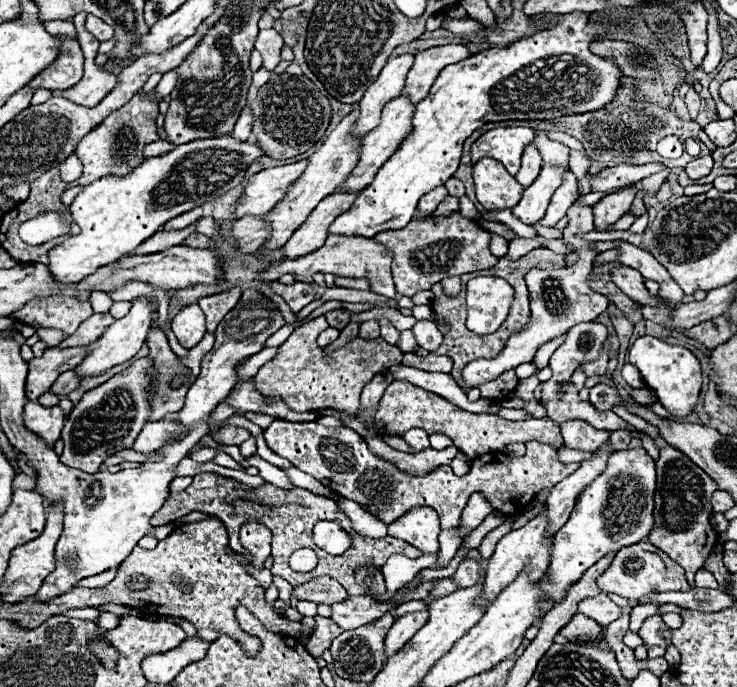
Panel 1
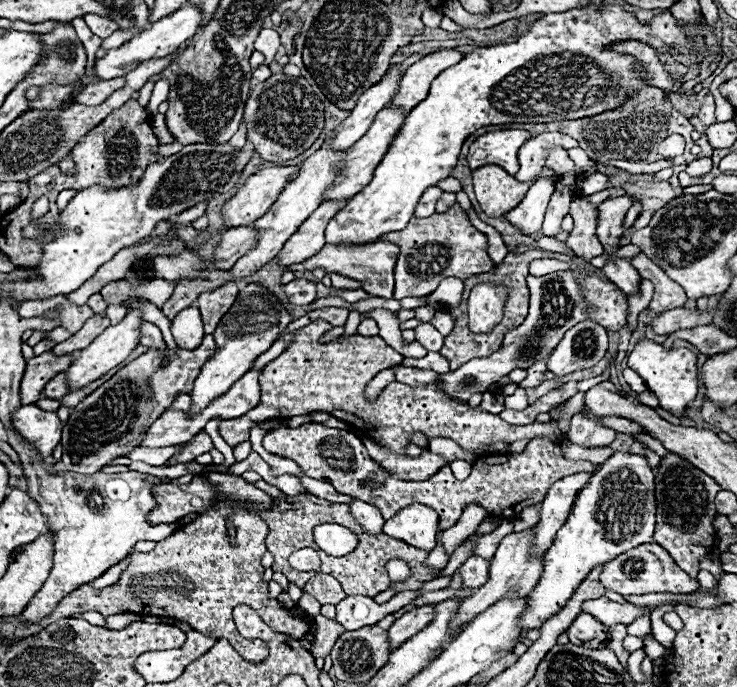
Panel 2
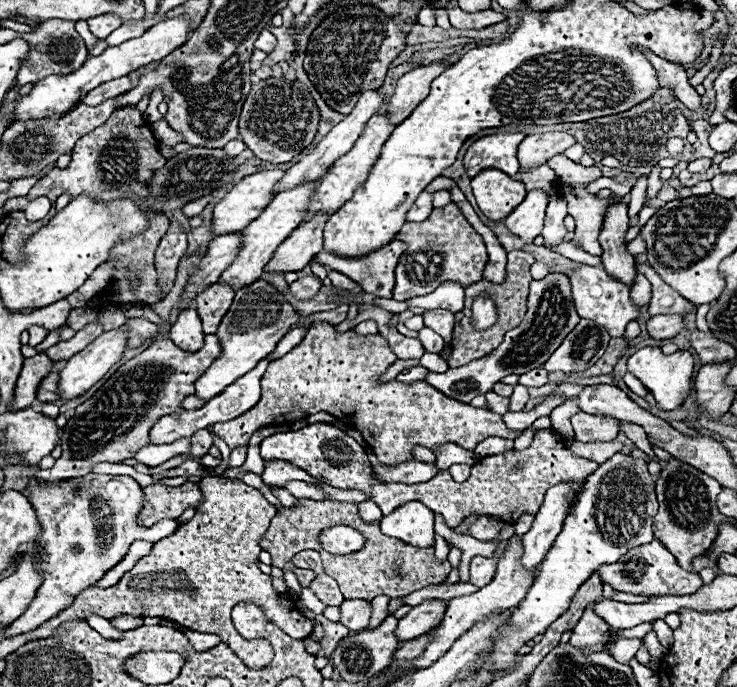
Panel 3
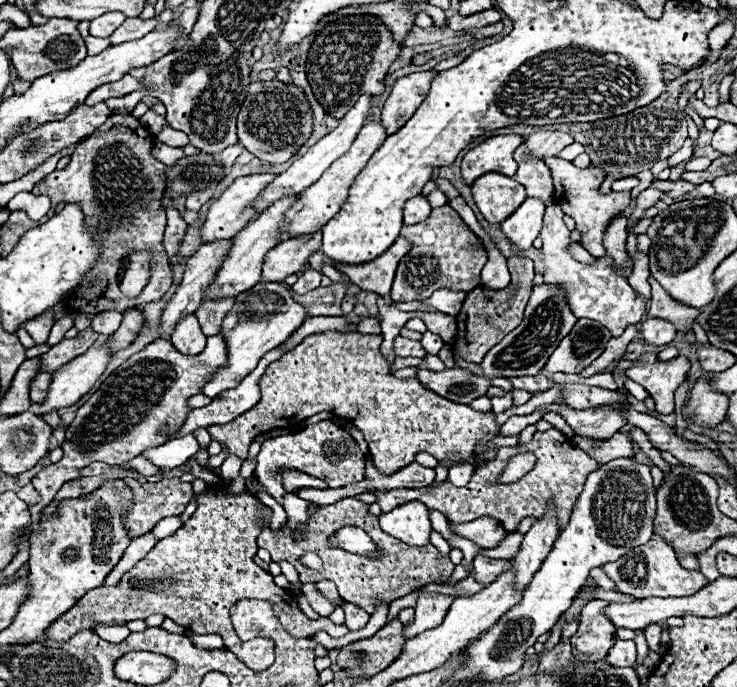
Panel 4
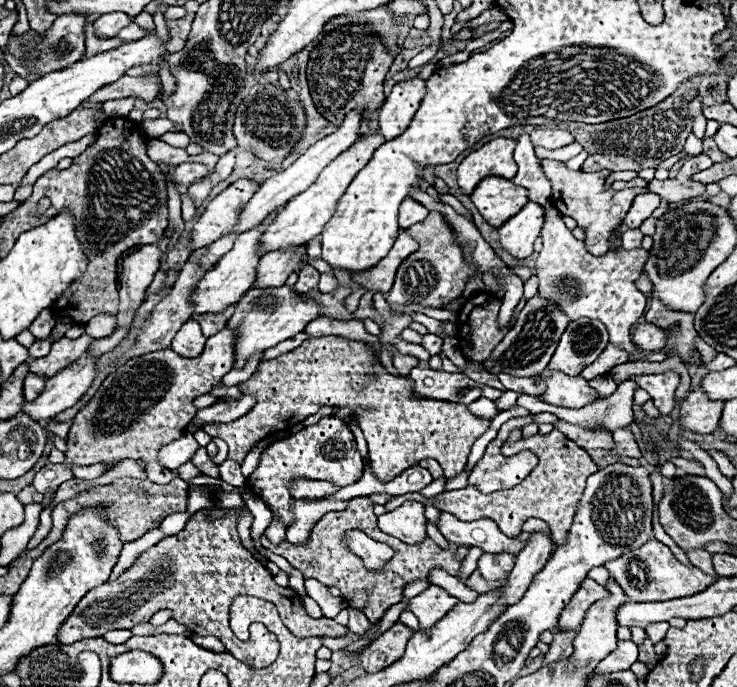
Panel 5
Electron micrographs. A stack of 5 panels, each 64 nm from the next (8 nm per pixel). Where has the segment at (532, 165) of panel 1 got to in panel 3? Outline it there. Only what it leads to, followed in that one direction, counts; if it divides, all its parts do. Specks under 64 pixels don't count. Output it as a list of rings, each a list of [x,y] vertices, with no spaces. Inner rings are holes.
[[[546,132],[546,134],[530,134],[518,148],[520,166],[526,168],[530,164],[544,164],[548,158],[562,154],[566,148],[576,144],[576,140],[566,132]]]

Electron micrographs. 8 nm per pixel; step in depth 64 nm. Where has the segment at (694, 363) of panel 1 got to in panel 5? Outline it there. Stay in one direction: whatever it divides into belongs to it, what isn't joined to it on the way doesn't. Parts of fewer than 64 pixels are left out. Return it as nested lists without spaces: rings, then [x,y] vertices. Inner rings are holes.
[[[664,372],[664,374],[650,374],[650,376],[634,376],[632,380],[638,382],[640,388],[644,388],[660,414],[670,414],[674,410],[674,394],[680,384],[680,376],[676,372]]]

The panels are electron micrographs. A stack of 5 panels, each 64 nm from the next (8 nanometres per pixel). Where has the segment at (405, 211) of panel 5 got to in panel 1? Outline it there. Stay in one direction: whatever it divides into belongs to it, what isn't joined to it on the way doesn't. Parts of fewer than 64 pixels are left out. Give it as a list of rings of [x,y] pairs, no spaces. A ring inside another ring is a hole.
[[[444,186],[426,192],[426,194],[420,198],[420,202],[418,202],[418,210],[424,212],[424,214],[432,214],[432,212],[436,210],[436,206],[446,198],[446,194],[448,194],[448,192],[446,192]]]

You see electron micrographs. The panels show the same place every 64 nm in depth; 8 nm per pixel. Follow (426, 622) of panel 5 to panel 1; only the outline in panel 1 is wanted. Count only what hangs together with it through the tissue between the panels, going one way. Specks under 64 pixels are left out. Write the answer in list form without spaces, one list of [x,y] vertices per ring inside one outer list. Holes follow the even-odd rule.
[[[428,610],[408,612],[402,618],[396,618],[394,626],[388,630],[384,640],[386,656],[392,656],[392,652],[398,652],[426,622],[428,622]]]

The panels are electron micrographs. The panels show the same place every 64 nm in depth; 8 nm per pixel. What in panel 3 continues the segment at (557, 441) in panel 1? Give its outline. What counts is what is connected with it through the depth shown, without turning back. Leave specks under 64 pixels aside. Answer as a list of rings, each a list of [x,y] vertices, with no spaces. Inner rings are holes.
[[[314,324],[296,348],[268,364],[268,370],[262,376],[260,402],[236,420],[214,424],[212,432],[234,450],[248,446],[250,436],[260,428],[292,424],[310,414],[328,412],[360,430],[366,444],[386,466],[412,460],[414,446],[436,450],[438,446],[452,442],[466,450],[474,450],[490,436],[514,440],[520,434],[508,430],[502,416],[452,400],[442,392],[436,392],[430,384],[404,384],[398,380],[382,382],[380,376],[394,364],[394,360],[394,352],[380,334],[358,336],[354,330],[336,332],[330,324]]]

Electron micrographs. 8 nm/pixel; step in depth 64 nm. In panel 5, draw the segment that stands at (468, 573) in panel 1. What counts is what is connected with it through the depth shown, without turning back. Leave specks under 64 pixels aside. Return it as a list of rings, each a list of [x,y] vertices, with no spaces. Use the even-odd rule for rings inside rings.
[[[502,552],[502,554],[482,554],[478,560],[478,570],[486,580],[504,580],[512,570],[516,556]]]

